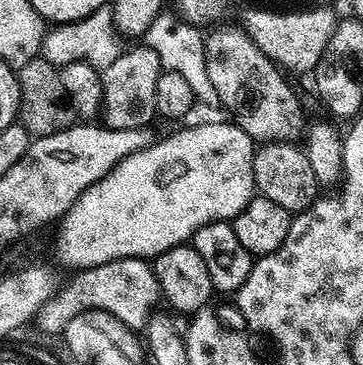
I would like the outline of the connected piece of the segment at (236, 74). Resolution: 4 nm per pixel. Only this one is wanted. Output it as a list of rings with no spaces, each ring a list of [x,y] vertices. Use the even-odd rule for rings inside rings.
[[[225,26],[214,28],[211,34],[205,35],[208,80],[212,80],[212,88],[216,88],[221,109],[226,109],[234,125],[255,143],[297,143],[303,137],[308,122],[302,119],[302,106],[293,88],[286,83],[287,75],[275,66],[272,59],[264,56],[256,44],[252,44],[242,29],[234,27],[233,30]]]

